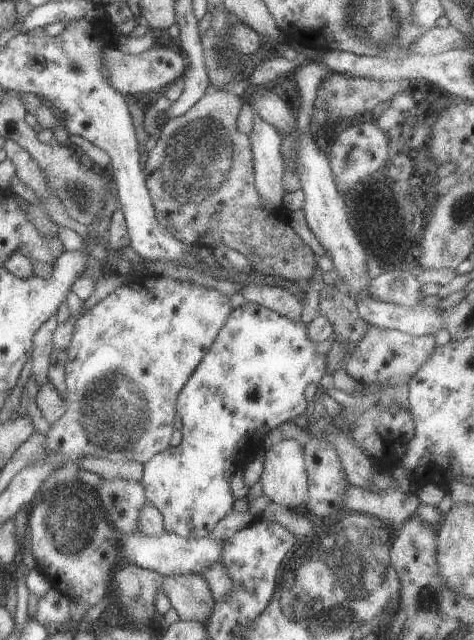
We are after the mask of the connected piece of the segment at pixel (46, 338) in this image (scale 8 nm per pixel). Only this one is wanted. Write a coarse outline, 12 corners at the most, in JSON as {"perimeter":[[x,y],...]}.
{"perimeter":[[52,314],[34,332],[30,378],[36,384],[47,380],[52,335]]}

